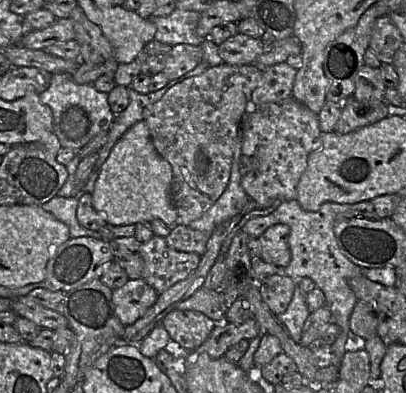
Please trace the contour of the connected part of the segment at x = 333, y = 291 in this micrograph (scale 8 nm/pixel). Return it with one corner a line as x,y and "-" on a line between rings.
297,199
283,201
272,213
278,223
289,226
290,234
288,245
291,253
291,260
286,267
281,268
280,274
287,275
301,282
303,277
312,279
325,296
325,305
331,312
332,323
339,327
336,340
331,344
334,354
333,364
339,367
346,352
347,338
351,336
350,316
357,297
351,290
348,281
353,277
363,275
361,267
350,261
340,250
335,234
334,221
338,214
351,210
367,210
369,201
361,204
325,202
317,211
306,211
302,209

